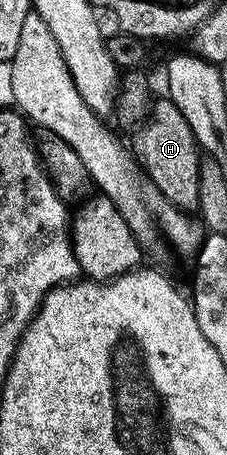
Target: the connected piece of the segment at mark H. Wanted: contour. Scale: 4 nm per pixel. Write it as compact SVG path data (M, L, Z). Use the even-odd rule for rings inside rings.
M167 96L161 97L162 99L159 102L156 101L154 105L151 106L149 111L149 117L142 123L141 126L137 130L134 131L133 137L135 137L135 150L134 153L137 155L139 153L138 161L141 163L143 161L143 166L145 169L147 169L147 174L149 177L151 177L151 182L153 185L156 186L157 189L160 190L161 193L164 194L166 201L170 203L170 205L178 206L180 208L195 208L198 207L199 204L199 164L201 161L201 151L199 149L199 144L196 142L194 138L193 132L190 130L189 124L186 123L185 117L177 110L176 104L173 104L170 99Z

